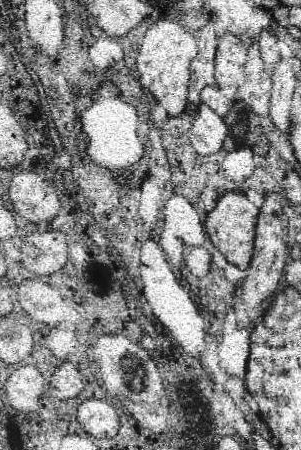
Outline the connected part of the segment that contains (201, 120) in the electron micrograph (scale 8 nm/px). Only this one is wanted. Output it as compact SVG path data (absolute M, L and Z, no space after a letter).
M200 104L196 116L194 116L194 124L192 124L192 146L198 154L214 154L222 150L224 138L226 138L228 130L224 120L210 110L206 104Z

